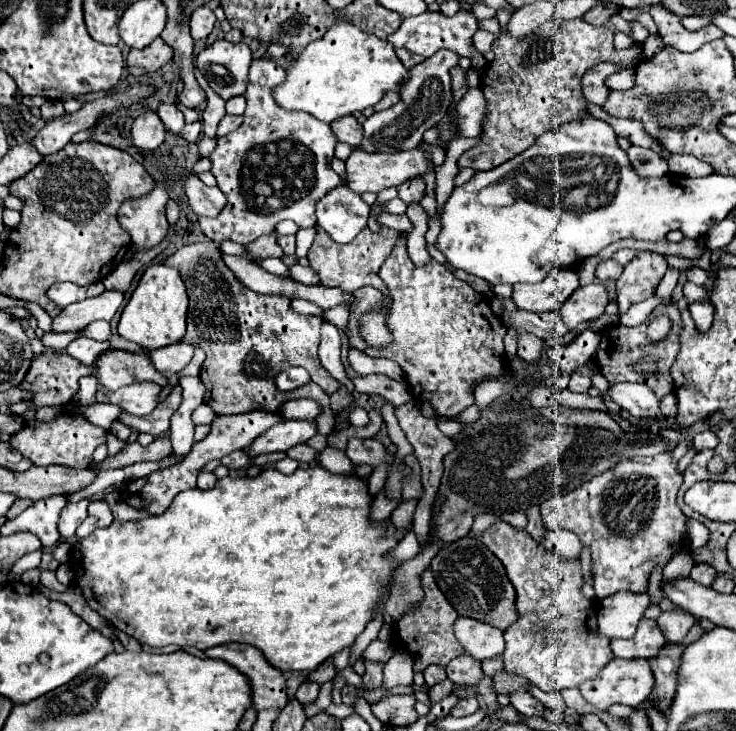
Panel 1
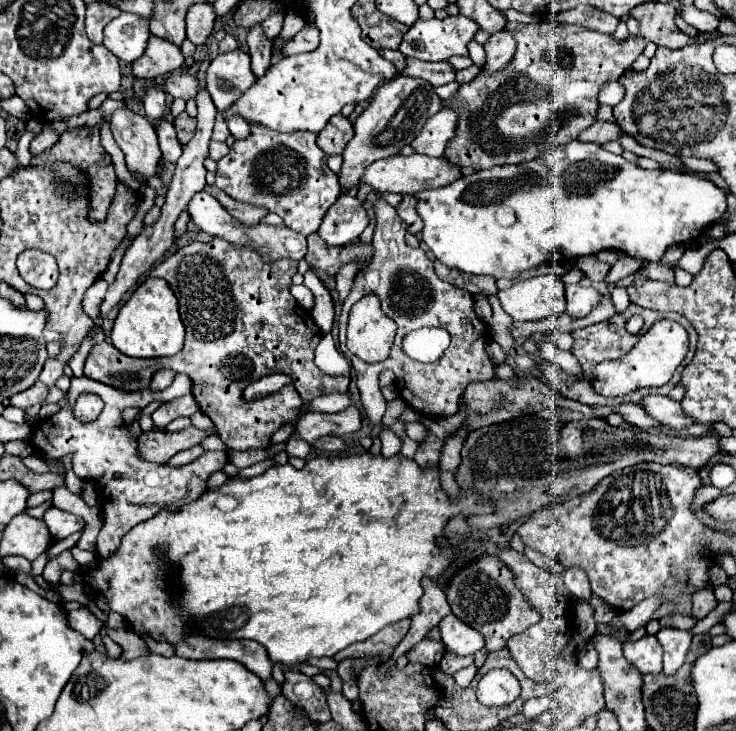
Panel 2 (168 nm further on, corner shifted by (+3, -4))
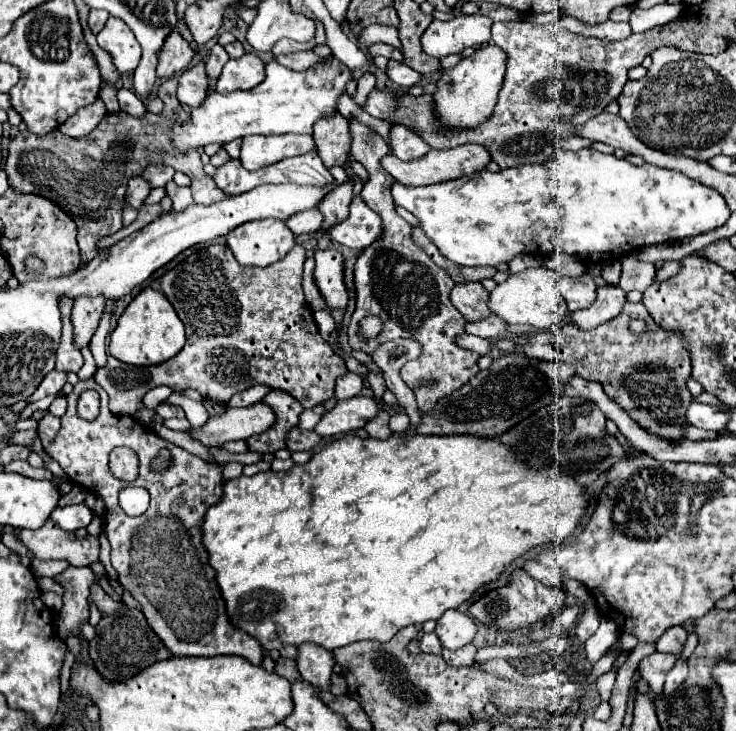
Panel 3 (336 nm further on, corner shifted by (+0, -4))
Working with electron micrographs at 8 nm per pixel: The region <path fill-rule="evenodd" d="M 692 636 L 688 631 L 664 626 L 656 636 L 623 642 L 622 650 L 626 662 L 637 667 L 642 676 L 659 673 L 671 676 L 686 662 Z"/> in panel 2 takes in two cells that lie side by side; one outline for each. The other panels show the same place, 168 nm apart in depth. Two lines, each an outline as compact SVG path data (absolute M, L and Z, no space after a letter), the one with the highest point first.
M666 627L660 629L655 636L663 648L663 670L661 673L671 676L677 673L686 662L692 634L688 631Z
M645 635L635 642L623 642L626 662L638 668L643 675L659 674L663 670L663 648L658 639Z

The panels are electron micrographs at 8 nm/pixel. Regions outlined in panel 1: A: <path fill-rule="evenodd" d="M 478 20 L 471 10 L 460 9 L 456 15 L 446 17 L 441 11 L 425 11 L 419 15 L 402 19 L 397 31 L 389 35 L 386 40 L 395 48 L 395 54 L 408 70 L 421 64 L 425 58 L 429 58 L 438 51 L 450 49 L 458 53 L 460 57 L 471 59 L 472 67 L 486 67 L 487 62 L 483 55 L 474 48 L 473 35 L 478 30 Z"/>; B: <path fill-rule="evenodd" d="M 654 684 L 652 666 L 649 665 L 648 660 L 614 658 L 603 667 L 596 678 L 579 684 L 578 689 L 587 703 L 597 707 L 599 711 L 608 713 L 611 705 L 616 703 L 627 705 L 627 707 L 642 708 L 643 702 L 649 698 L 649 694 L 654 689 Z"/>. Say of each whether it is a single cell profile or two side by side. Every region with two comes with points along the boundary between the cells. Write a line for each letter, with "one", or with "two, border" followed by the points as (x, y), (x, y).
A: two, border (396, 48), (404, 47), (426, 57)
B: one

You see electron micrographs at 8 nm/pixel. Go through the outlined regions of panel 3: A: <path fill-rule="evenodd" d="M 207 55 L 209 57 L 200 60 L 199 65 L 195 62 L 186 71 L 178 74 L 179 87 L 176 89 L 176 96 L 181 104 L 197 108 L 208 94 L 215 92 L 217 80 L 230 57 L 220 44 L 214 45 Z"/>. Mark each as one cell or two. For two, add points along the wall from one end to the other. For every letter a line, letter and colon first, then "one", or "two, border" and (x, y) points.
A: two, border (203, 60), (207, 77), (207, 88), (205, 90), (207, 94)

